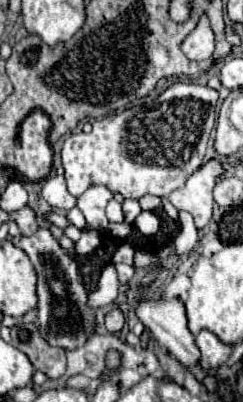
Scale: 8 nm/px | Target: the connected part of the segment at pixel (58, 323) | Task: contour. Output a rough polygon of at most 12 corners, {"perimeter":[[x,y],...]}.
{"perimeter":[[50,228],[20,238],[38,274],[36,326],[84,346],[98,328],[74,258]]}

